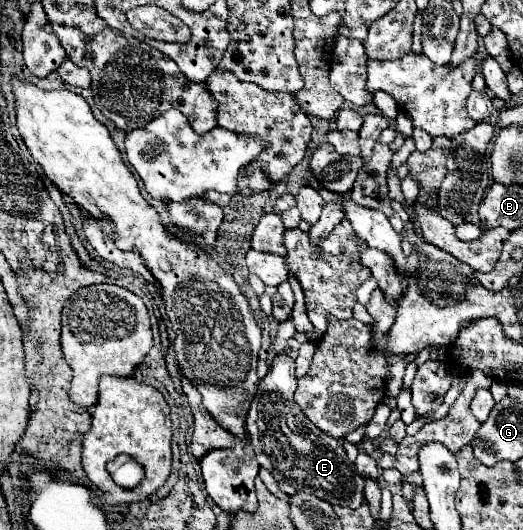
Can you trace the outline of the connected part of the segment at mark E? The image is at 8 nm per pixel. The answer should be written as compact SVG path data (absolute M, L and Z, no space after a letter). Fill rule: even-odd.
M278 353L260 381L256 397L246 417L246 431L260 467L268 469L276 481L286 481L294 489L312 493L328 503L340 503L356 509L364 499L364 479L356 471L354 463L346 457L340 439L322 433L294 403L296 373L294 359L286 353ZM292 421L294 429L292 429ZM346 501L346 503L344 503Z

